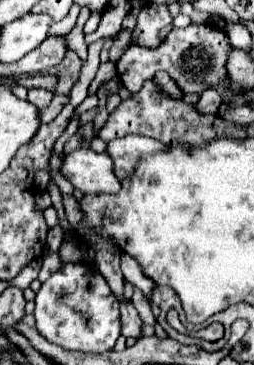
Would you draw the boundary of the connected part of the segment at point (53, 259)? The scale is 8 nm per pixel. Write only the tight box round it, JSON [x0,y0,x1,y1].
[38,253,62,283]

